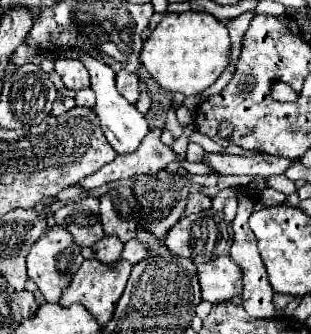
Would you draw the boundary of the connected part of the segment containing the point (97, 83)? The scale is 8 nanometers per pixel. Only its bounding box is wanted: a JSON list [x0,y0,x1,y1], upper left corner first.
[73,48,149,154]

